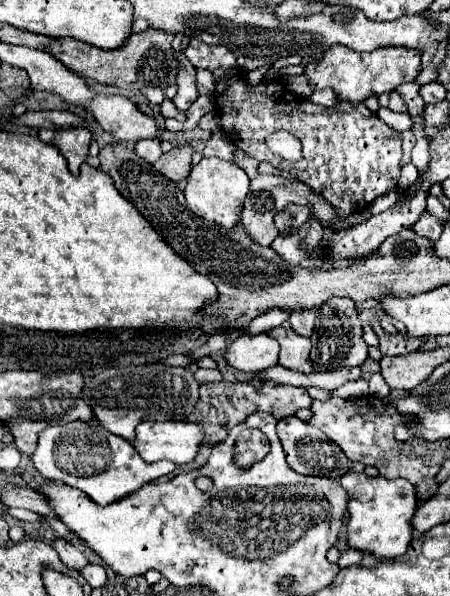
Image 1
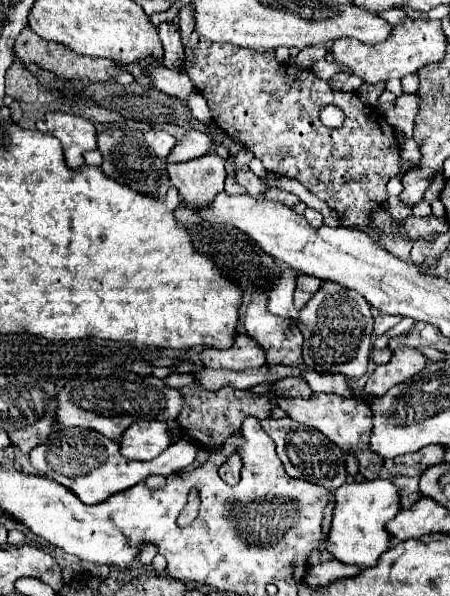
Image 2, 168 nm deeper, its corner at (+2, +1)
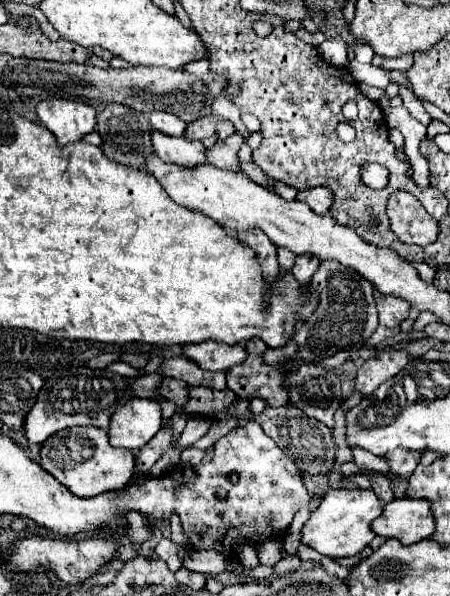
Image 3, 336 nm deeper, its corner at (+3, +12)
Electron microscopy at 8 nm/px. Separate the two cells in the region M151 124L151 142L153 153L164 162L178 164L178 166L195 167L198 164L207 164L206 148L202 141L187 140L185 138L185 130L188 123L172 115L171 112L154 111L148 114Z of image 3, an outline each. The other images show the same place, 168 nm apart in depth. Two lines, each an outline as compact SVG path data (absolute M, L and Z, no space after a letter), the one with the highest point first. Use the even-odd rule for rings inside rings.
M154 111L148 114L151 127L164 135L174 137L185 137L185 130L188 123L172 115L171 112Z
M151 129L153 153L164 162L178 166L195 167L207 164L206 148L202 141L187 140L185 137L164 135L163 132Z

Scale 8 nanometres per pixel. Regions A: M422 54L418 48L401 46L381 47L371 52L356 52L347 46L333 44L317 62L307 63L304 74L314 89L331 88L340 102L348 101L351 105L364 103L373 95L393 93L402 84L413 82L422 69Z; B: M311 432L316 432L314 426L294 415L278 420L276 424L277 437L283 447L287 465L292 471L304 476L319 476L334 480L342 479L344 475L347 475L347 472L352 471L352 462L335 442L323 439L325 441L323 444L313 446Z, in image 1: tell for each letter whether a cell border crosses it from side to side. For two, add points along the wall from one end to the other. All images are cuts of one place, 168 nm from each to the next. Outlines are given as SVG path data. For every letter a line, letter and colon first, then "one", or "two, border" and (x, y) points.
A: one
B: one

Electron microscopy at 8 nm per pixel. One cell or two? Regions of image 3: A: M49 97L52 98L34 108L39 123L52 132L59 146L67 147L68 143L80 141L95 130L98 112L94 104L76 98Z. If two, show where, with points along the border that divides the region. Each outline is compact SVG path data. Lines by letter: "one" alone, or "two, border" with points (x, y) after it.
A: one

